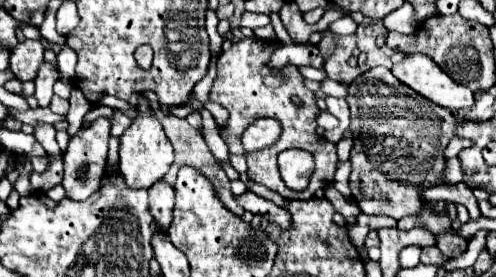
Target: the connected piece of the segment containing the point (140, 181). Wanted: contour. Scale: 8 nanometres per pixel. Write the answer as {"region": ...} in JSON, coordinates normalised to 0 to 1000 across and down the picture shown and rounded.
{"region":[[[290,343],[278,350],[278,408],[266,437],[266,451],[250,473],[242,495],[242,574],[238,574],[238,610],[254,646],[254,668],[262,682],[298,682],[306,675],[319,646],[327,646],[339,617],[339,603],[351,581],[347,523],[327,466],[327,444],[315,430],[310,394],[298,379],[298,357]]]}

